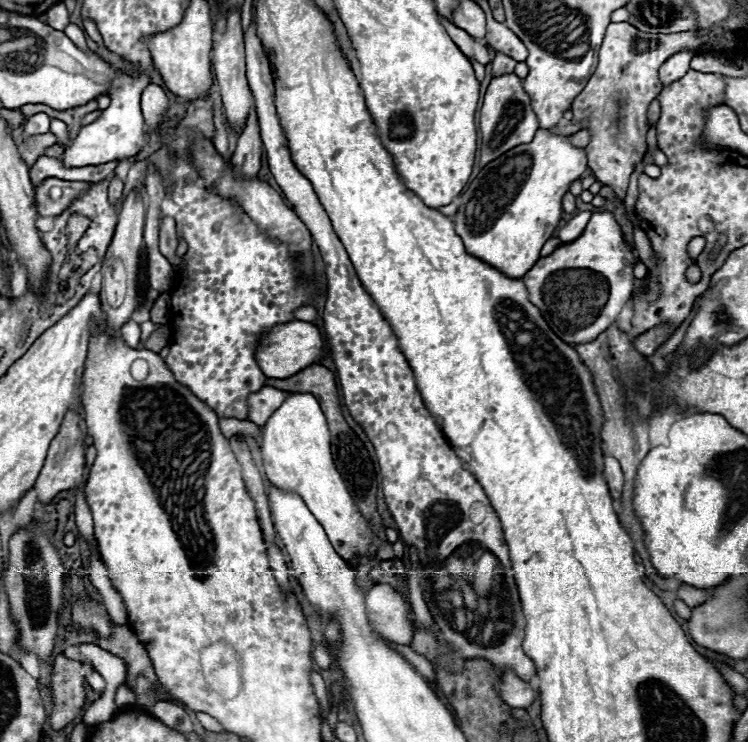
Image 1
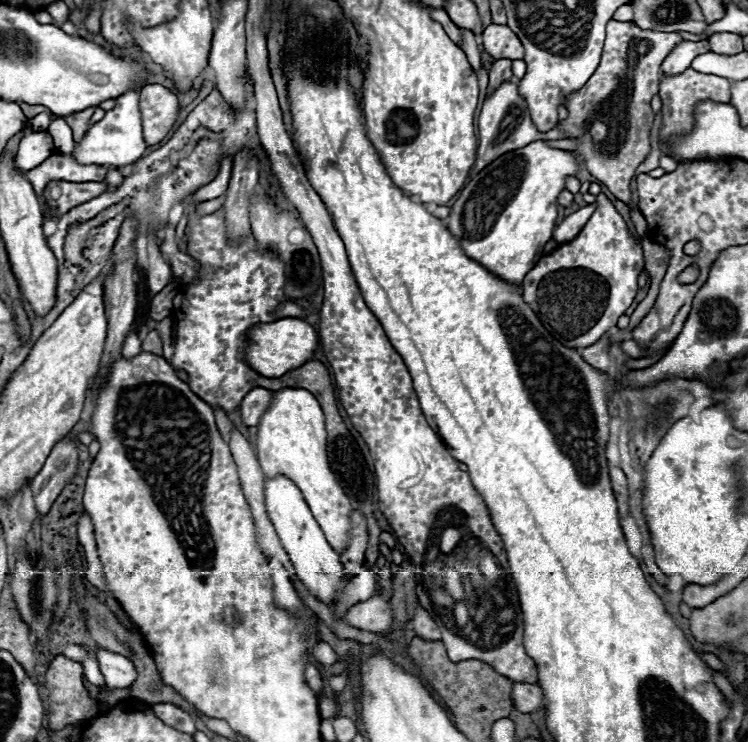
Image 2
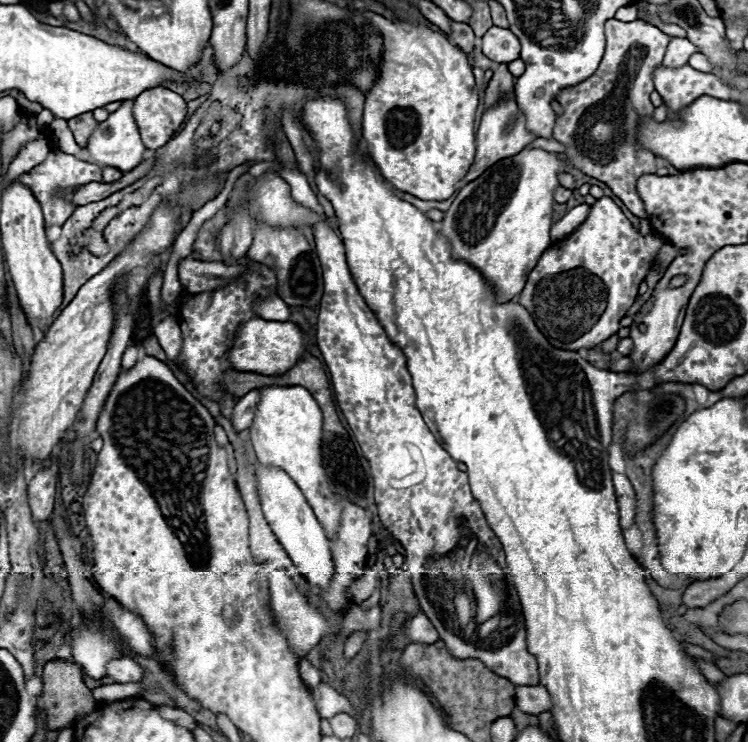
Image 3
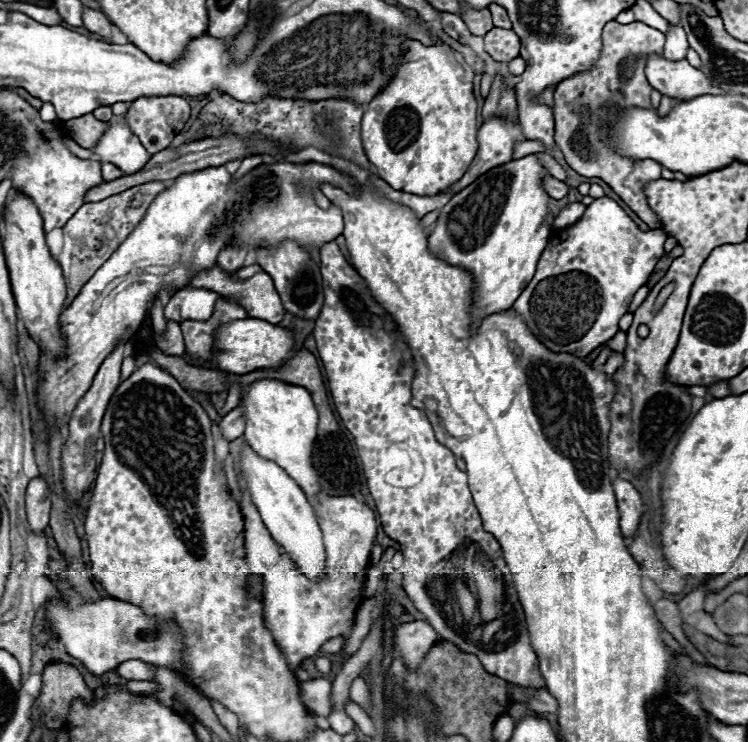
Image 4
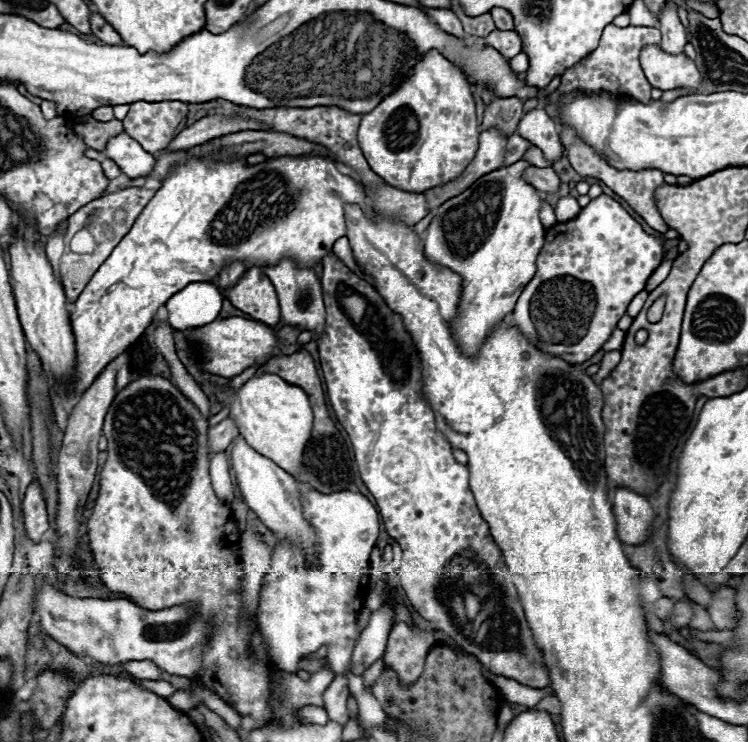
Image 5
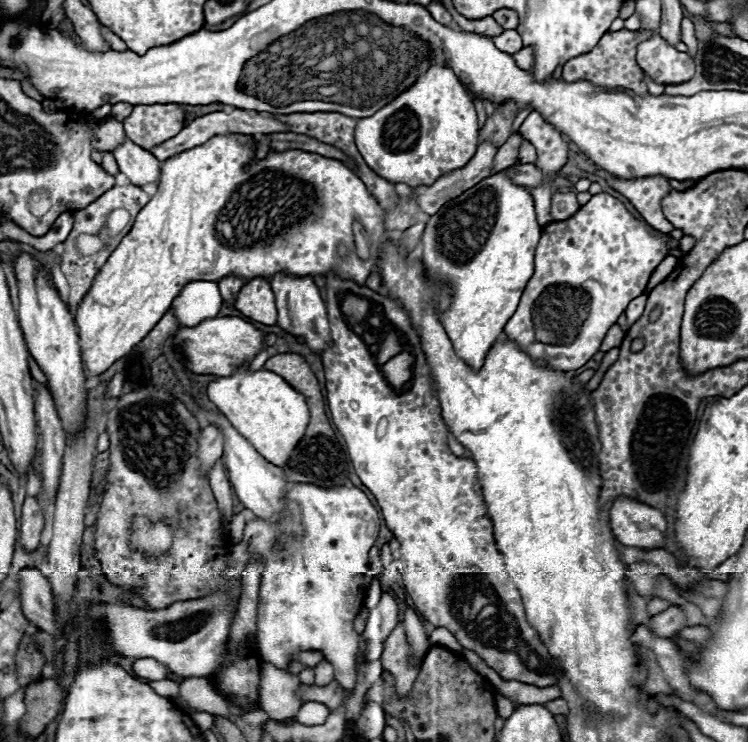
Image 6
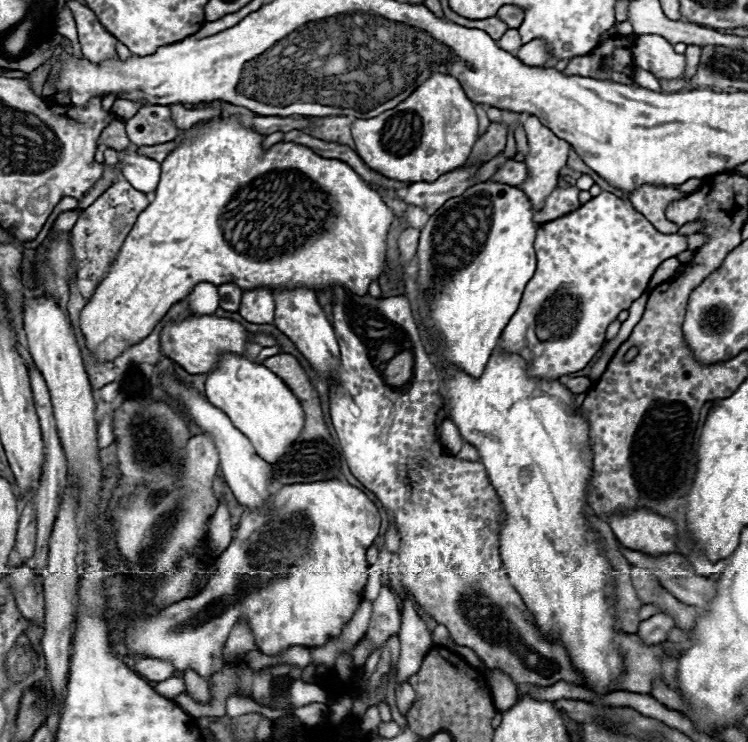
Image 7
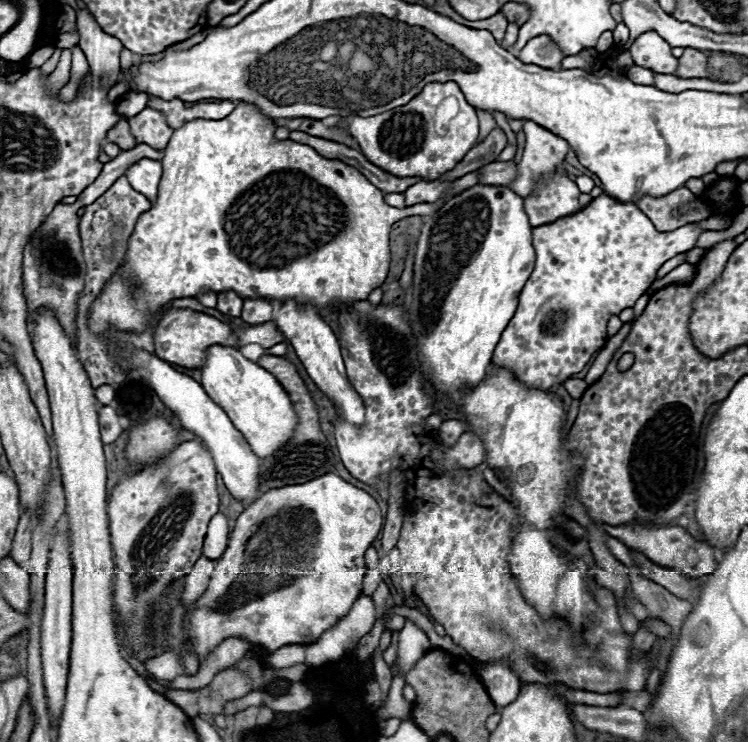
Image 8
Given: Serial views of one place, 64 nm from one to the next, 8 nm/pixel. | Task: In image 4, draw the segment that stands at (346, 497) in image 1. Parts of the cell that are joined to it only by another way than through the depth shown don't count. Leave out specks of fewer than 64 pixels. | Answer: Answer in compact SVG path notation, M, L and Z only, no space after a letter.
M256 380L248 386L246 394L240 398L244 406L244 438L262 458L276 462L288 472L290 478L304 490L304 494L314 500L320 494L318 474L312 468L312 444L316 440L318 412L312 404L312 398L306 388L286 384L282 380Z

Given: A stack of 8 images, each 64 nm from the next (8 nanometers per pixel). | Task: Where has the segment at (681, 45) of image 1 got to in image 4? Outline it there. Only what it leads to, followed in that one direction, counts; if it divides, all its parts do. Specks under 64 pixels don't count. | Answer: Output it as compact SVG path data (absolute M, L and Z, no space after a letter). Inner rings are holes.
M608 22L602 32L602 50L598 60L592 64L590 70L578 72L556 86L554 92L554 116L556 116L556 146L562 150L566 162L586 178L600 178L604 180L650 228L662 228L660 218L652 212L648 204L648 196L644 186L652 180L660 178L662 166L654 160L632 162L624 160L610 148L606 142L598 138L598 126L620 112L620 108L640 106L650 108L650 92L652 86L644 76L646 56L662 54L664 34L656 28L650 28L642 22L632 24L618 24ZM576 110L584 110L584 114L576 114Z

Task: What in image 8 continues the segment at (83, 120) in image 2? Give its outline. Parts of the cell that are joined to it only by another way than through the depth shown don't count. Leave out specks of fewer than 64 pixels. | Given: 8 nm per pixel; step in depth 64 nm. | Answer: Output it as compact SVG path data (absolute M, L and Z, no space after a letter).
M126 120L118 122L108 134L106 134L106 140L112 140L114 144L120 146L120 150L130 150L130 148L136 148L136 138L130 134L130 126Z

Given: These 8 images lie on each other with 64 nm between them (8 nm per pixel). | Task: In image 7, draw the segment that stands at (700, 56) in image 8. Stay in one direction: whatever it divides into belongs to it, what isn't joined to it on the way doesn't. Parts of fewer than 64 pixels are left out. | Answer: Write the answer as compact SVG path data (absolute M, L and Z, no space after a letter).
M688 46L684 56L686 56L686 76L692 78L696 74L696 70L698 70L698 64L700 64L700 48Z

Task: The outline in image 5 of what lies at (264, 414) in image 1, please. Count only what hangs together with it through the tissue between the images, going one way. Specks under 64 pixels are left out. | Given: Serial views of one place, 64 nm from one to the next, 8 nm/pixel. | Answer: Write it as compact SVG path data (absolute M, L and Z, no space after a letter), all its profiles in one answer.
M226 418L220 424L210 426L208 428L208 456L212 458L214 454L226 450L236 436L238 436L238 428L232 418Z

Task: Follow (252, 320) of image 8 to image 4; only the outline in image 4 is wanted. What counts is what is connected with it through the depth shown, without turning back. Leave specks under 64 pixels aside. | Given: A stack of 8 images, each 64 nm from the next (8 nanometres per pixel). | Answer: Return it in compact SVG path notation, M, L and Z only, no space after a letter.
M258 264L240 268L234 274L226 274L226 272L220 270L220 266L216 266L208 272L200 272L194 280L190 280L188 286L208 288L208 290L214 290L222 296L228 296L228 298L236 300L242 308L246 308L250 318L258 318L258 320L264 320L264 322L270 322L270 324L278 324L284 318L284 308L282 308L282 302L280 302L280 296L276 292L274 284L272 284L272 278Z

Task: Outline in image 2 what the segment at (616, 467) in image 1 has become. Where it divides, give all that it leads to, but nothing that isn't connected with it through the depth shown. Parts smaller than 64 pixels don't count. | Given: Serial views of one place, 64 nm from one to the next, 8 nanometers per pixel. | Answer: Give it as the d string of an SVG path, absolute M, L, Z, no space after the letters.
M610 466L610 480L612 480L614 496L618 500L620 516L628 516L628 482L626 482L624 472L616 466Z

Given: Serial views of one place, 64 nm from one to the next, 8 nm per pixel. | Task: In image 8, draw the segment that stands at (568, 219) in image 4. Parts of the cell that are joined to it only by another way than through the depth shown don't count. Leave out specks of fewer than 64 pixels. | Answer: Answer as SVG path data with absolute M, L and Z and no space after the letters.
M552 172L548 178L536 180L532 194L524 198L524 210L530 226L536 228L576 214L580 210L578 196L578 186L562 172Z

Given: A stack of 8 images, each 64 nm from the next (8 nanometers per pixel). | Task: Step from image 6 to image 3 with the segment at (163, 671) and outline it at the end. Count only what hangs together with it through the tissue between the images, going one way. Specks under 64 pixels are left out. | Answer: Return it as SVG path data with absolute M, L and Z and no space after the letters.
M120 658L120 660L112 660L108 664L108 676L118 682L140 682L144 678L144 672L140 668L138 662L134 662L132 658Z

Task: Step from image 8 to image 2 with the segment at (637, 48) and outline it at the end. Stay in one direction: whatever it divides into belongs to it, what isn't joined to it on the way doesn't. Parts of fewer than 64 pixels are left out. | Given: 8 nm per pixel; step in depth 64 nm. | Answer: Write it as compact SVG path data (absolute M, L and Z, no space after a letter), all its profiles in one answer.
M692 68L684 70L676 76L660 76L660 98L662 98L662 130L660 136L678 136L692 130L692 108L700 100L716 100L716 102L730 102L730 80L714 74L702 74Z

